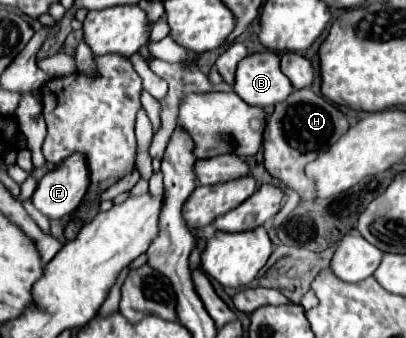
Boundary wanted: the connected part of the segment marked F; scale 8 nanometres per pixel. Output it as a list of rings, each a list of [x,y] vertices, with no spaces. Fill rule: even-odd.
[[[74,152],[74,156],[54,166],[32,194],[32,204],[48,218],[62,220],[74,212],[90,186],[90,172],[86,172],[86,160]]]

